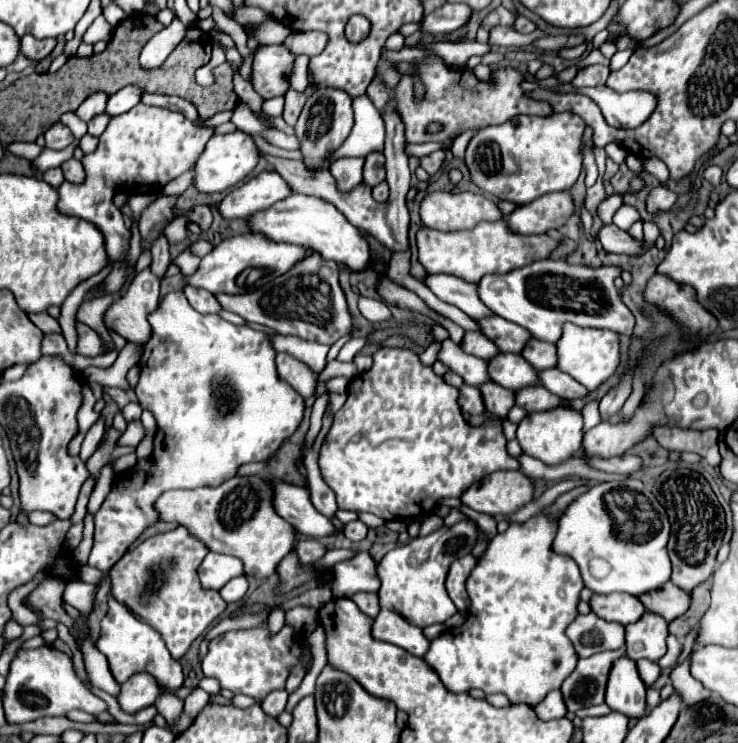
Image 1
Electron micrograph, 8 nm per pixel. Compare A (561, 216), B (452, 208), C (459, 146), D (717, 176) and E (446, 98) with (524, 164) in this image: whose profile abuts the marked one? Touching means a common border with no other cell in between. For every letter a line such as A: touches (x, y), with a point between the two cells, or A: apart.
A: touches (541, 196)
B: touches (489, 196)
C: touches (468, 145)
D: apart
E: touches (512, 118)

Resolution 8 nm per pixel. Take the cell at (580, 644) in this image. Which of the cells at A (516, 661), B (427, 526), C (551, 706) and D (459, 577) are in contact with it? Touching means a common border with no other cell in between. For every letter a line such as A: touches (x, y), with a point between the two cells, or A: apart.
A: touches (570, 639)
B: apart
C: apart
D: apart

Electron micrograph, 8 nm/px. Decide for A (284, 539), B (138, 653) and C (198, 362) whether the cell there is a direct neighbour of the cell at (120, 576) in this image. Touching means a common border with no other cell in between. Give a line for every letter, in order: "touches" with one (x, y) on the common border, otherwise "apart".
A: touches (194, 537)
B: touches (146, 624)
C: touches (116, 561)

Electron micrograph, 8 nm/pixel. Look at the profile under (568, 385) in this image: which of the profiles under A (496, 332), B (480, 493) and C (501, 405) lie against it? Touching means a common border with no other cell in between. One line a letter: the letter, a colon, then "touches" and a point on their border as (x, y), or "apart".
A: apart
B: apart
C: apart

